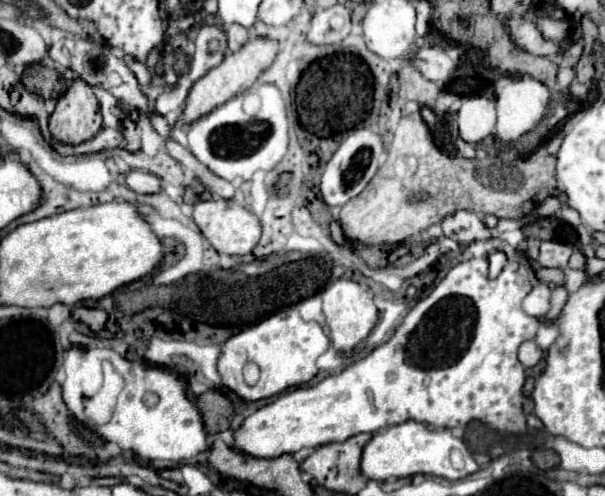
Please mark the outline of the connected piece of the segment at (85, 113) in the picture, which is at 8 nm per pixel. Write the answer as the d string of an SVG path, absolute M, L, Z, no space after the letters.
M75 78L71 88L57 100L49 116L49 132L63 144L81 144L101 130L99 102L89 84Z

